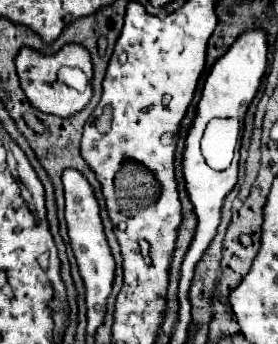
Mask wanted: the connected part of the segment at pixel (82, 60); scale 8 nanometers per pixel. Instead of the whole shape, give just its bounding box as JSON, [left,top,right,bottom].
[16,43,92,117]

